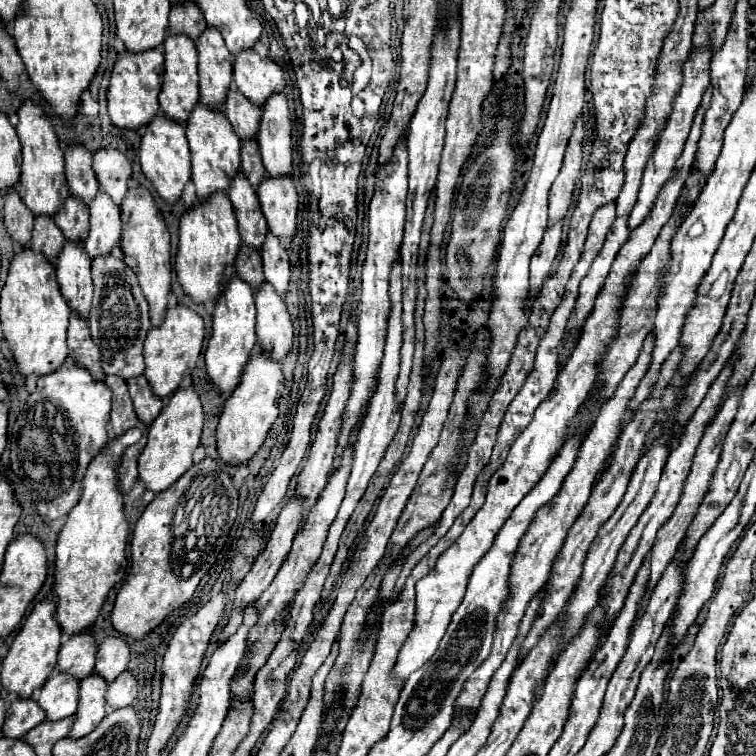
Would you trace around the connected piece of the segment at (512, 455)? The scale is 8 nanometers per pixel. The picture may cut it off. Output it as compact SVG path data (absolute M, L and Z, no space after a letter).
M709 89L705 91L701 109L697 111L697 117L693 121L693 127L691 127L689 139L685 143L683 155L677 161L675 173L665 183L665 189L661 189L661 197L657 197L657 205L653 207L653 217L649 217L649 221L645 221L645 225L641 225L641 229L633 229L633 233L629 235L629 241L621 247L621 253L617 253L617 257L613 261L613 267L611 267L611 271L605 279L605 285L603 285L601 293L597 295L595 309L585 321L585 327L583 327L583 333L577 341L577 347L573 349L569 361L557 373L555 393L551 393L537 407L537 413L535 413L533 421L517 437L511 451L507 453L507 459L503 461L503 465L489 479L485 503L479 507L479 511L469 521L465 531L459 535L459 539L449 549L445 549L439 555L433 571L417 583L415 633L409 635L409 639L405 641L405 645L399 653L399 659L397 659L397 665L395 665L395 675L399 679L407 679L413 671L417 671L421 665L425 665L425 661L429 661L429 657L437 651L453 613L457 611L457 607L463 601L469 573L473 571L477 561L481 561L481 557L489 551L489 545L493 545L499 529L505 525L505 521L509 519L511 511L521 501L521 497L525 497L525 493L529 493L533 489L533 485L541 479L541 473L545 473L545 469L549 467L549 461L551 461L553 453L563 443L569 417L573 417L573 413L579 411L581 403L589 395L589 389L595 385L597 369L593 369L593 357L597 357L597 353L601 353L601 349L605 349L605 341L611 341L613 333L617 331L617 313L621 311L621 305L617 305L617 301L625 301L625 293L627 293L627 285L625 285L623 277L629 277L629 269L639 265L641 259L645 257L645 253L649 253L649 249L653 247L659 231L663 229L663 225L669 221L669 217L673 213L673 207L675 207L675 203L679 199L679 193L685 185L685 179L689 175L689 169L691 169L691 163L693 163L693 153L697 151L695 145L697 145L699 135L701 135L701 115L705 113L707 103L709 103Z

